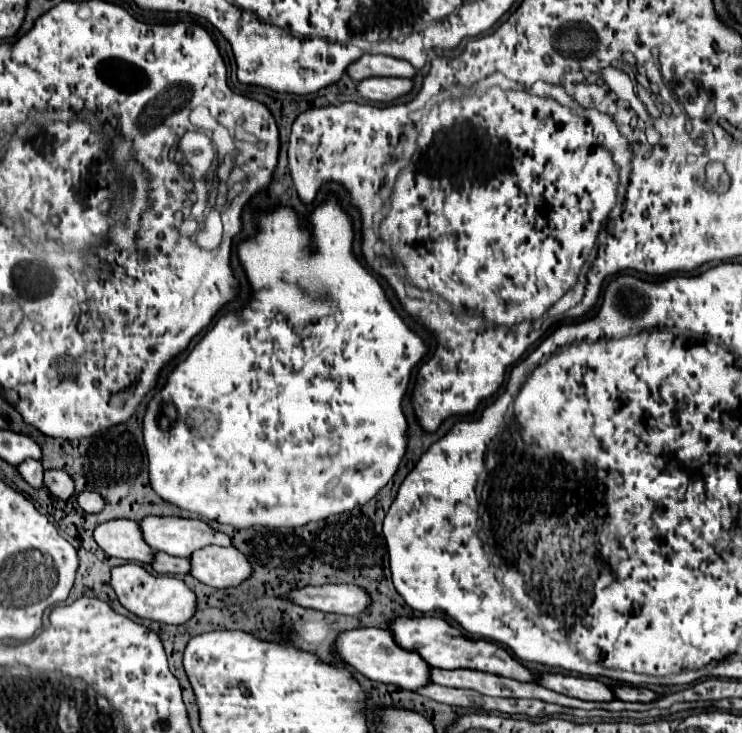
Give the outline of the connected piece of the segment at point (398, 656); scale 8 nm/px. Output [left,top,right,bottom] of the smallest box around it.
[336,627,432,691]

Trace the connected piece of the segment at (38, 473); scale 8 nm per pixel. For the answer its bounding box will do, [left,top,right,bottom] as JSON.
[18,459,44,489]

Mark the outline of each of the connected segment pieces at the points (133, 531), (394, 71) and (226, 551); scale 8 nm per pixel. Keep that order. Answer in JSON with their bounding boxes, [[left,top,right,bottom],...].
[[94,519,154,565],[348,55,416,83],[190,545,252,589]]

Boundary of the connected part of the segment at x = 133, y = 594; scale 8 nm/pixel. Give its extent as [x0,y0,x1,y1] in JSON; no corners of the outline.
[112,563,196,625]

